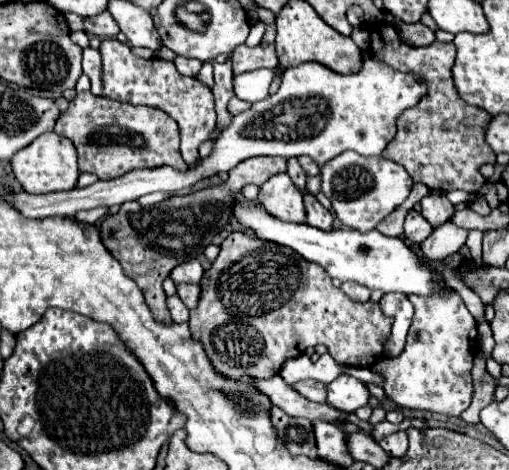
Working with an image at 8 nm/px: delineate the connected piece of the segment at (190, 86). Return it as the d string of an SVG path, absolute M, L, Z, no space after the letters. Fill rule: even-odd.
M115 38L101 40L99 52L103 56L103 82L105 96L119 102L129 102L133 106L157 106L167 112L177 124L181 132L181 154L183 160L191 166L199 162L199 144L209 140L215 128L215 102L209 86L201 84L197 78L189 78L177 72L173 62L161 58L139 58L131 52L127 44L121 44Z

